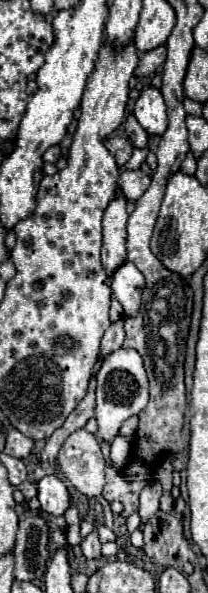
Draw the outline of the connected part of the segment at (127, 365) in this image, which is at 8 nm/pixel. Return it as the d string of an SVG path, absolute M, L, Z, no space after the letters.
M116 349L110 355L106 355L102 367L98 369L96 375L96 409L94 409L94 419L98 423L98 431L96 437L100 443L112 443L114 437L120 433L122 423L132 417L138 415L150 397L148 391L148 377L146 377L146 369L144 369L144 359L136 349Z

